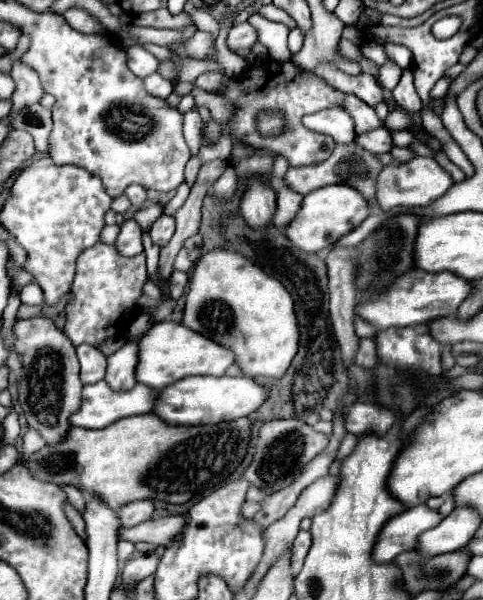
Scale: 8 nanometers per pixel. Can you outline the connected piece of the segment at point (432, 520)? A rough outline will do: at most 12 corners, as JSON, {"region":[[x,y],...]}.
{"region":[[428,505],[392,517],[378,535],[374,561],[414,549],[444,515]]}

